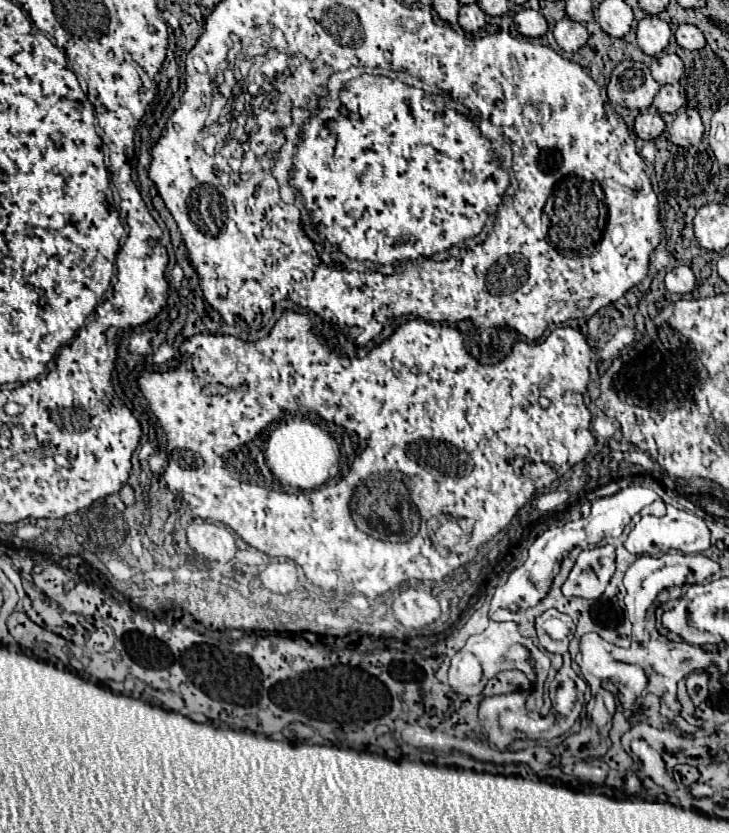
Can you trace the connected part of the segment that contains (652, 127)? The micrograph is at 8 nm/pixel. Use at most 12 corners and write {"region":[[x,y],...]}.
{"region":[[639,114],[635,134],[653,140],[665,130],[659,114]]}

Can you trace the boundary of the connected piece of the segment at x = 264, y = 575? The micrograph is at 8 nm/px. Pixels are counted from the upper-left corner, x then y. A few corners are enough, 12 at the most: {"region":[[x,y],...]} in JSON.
{"region":[[273,560],[263,572],[265,588],[289,594],[297,588],[297,566]]}

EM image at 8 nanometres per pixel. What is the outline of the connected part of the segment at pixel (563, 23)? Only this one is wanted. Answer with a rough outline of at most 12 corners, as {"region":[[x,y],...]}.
{"region":[[563,18],[553,34],[565,52],[577,52],[589,38],[585,24]]}

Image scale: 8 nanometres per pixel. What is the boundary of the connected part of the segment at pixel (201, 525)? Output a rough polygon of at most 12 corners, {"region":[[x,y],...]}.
{"region":[[189,524],[187,542],[197,554],[229,562],[237,552],[225,526]]}

